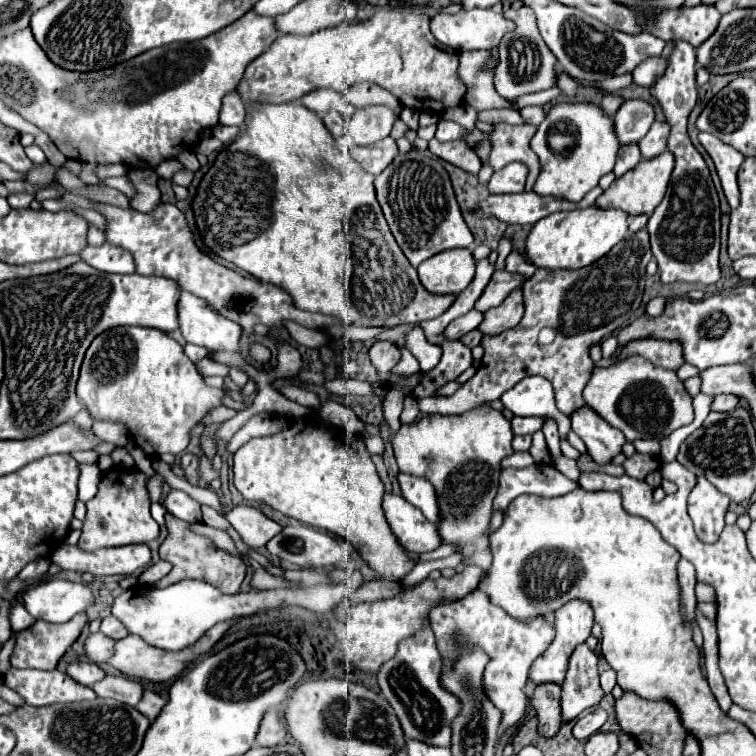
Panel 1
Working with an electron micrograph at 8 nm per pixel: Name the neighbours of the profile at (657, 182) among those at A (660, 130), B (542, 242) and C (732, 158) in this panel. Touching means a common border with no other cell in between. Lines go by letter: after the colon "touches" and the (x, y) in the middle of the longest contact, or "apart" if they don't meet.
A: touches (656, 156)
B: touches (614, 208)
C: apart

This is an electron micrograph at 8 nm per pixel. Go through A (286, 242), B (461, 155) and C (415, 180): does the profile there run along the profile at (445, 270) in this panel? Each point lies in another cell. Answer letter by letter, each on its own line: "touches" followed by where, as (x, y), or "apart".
A: touches (431, 291)
B: apart
C: touches (443, 251)

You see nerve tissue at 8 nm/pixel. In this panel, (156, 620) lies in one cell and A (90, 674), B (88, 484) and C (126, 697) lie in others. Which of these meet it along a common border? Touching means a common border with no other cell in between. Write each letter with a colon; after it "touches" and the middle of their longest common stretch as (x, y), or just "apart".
A: apart
B: apart
C: apart

